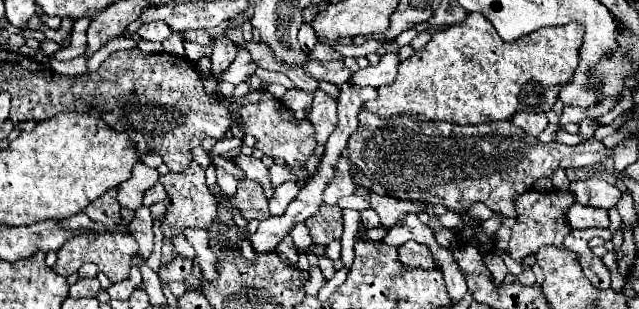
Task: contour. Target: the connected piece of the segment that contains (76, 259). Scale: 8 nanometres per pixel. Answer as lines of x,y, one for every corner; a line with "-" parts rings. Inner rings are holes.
129,232
114,233
114,235
92,235
92,233
78,233
70,237
58,251
58,261
54,271
62,277
76,273
84,263
94,263
98,269
112,281
118,283
127,279
132,266
131,256
139,250
138,243

